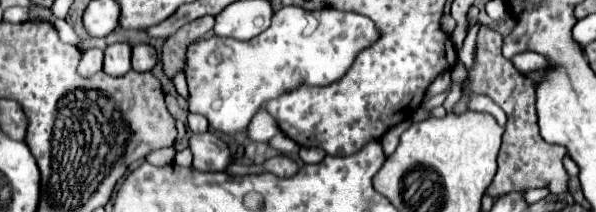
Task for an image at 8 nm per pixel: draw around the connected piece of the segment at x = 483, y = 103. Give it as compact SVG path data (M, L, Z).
M471 96L469 110L475 110L475 112L487 112L487 114L491 114L501 126L505 126L505 122L507 122L505 112L503 112L493 100L489 100L487 96Z

